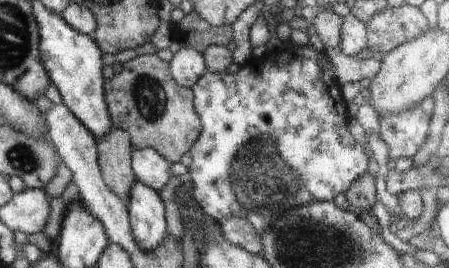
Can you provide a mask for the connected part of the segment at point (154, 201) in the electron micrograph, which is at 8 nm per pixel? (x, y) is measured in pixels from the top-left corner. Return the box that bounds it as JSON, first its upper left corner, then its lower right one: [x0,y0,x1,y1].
[128,181,167,249]

